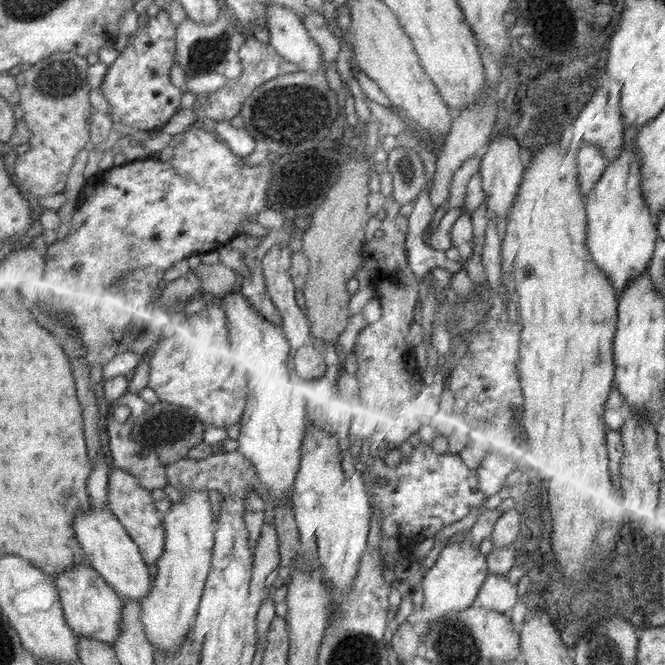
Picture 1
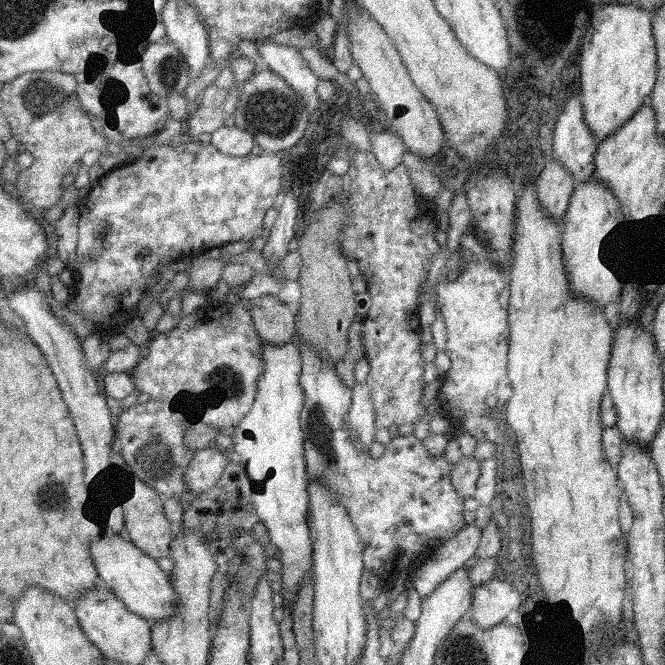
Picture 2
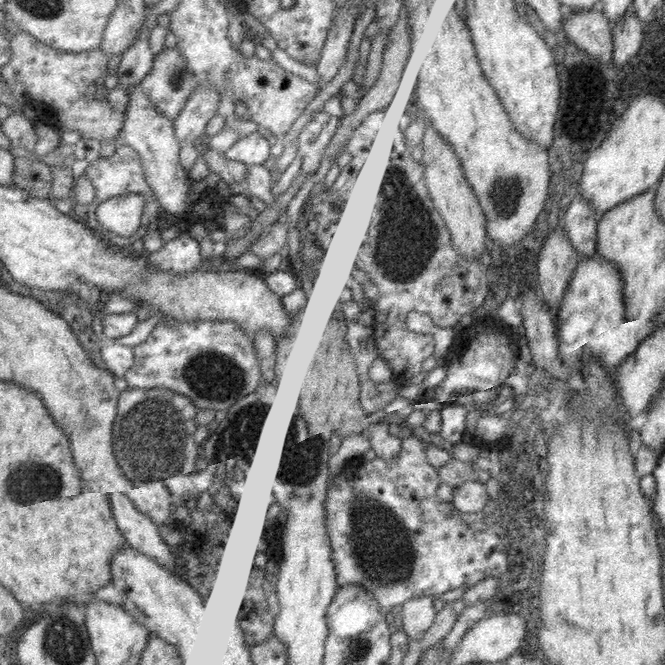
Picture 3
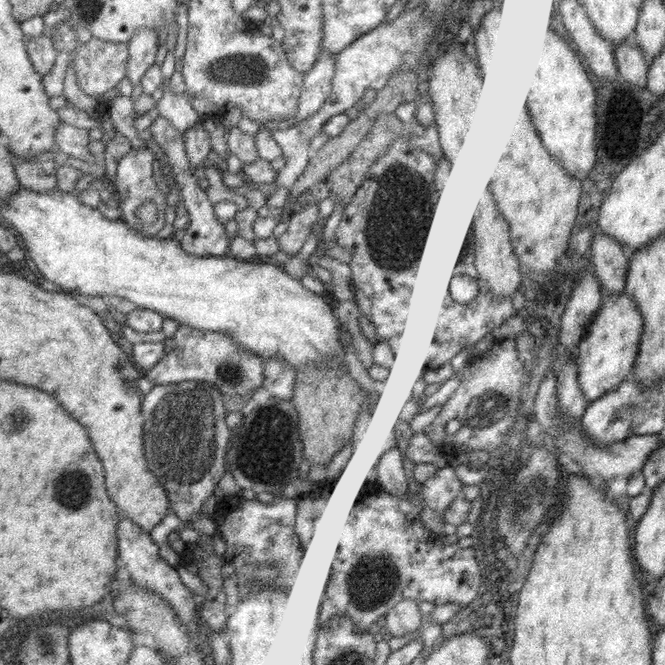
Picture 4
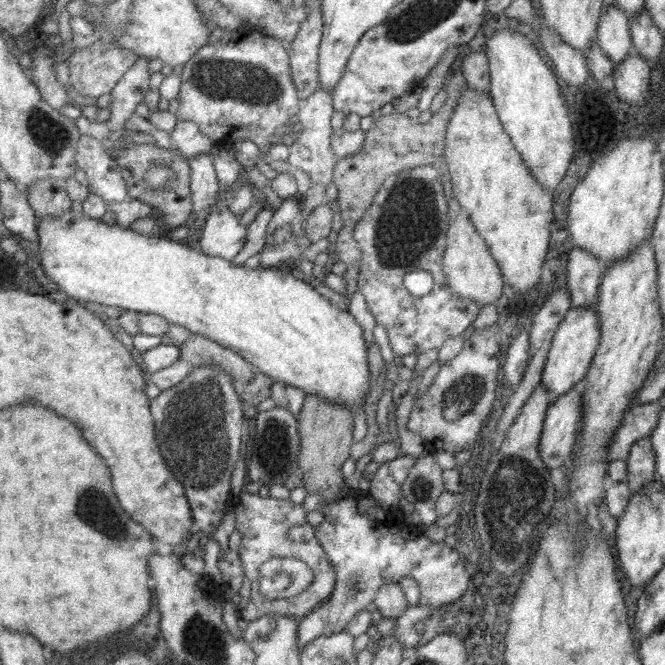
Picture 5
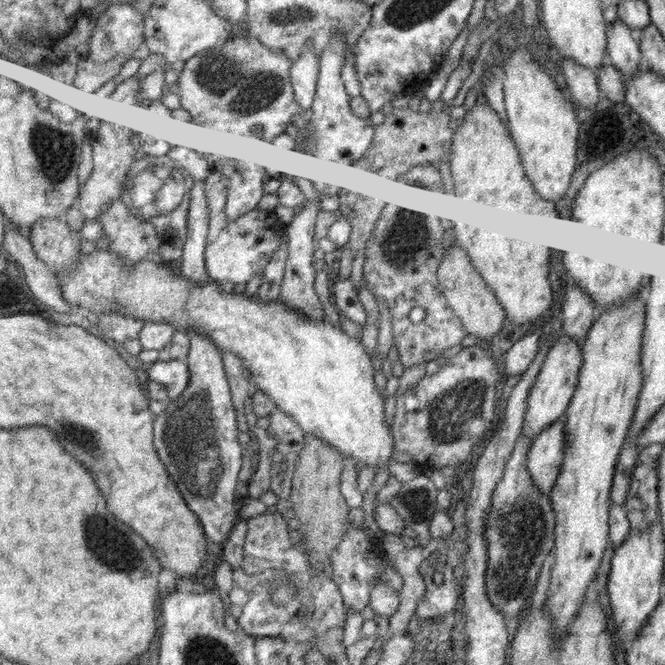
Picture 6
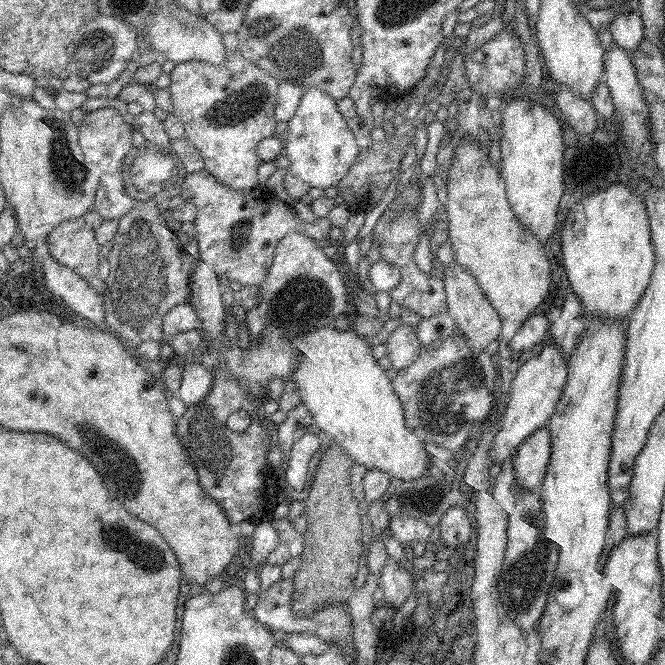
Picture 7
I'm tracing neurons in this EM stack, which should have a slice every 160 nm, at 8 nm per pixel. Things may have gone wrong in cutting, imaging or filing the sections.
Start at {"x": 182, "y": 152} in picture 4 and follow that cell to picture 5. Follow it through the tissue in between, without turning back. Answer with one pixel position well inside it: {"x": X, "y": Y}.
{"x": 222, "y": 237}

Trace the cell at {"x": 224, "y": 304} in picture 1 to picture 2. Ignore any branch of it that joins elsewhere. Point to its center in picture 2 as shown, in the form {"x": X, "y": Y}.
{"x": 268, "y": 442}

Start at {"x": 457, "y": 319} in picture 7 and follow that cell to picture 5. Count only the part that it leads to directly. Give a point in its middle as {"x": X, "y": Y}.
{"x": 472, "y": 273}

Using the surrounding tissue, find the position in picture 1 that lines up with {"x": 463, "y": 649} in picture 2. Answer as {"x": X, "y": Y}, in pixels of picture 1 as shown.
{"x": 463, "y": 652}

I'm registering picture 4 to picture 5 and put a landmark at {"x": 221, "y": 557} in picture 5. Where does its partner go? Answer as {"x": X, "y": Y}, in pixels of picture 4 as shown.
{"x": 206, "y": 552}

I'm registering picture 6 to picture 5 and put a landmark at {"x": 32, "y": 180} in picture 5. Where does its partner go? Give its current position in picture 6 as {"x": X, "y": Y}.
{"x": 26, "y": 198}

